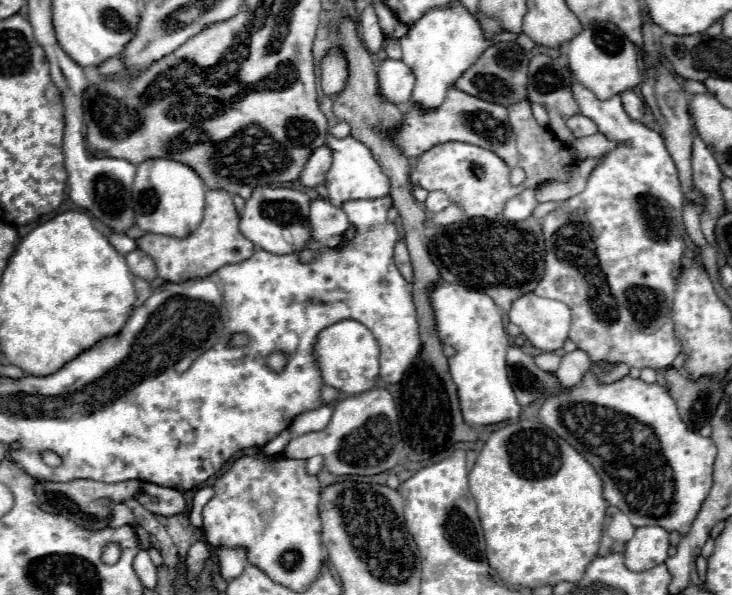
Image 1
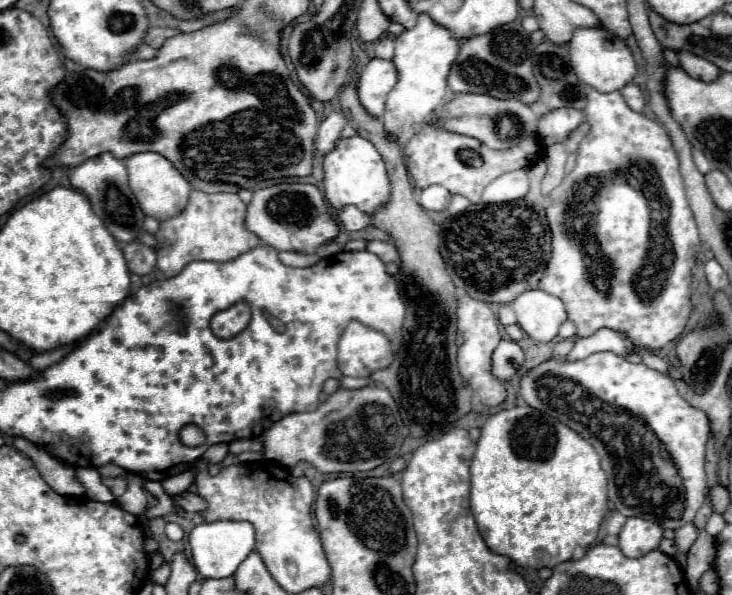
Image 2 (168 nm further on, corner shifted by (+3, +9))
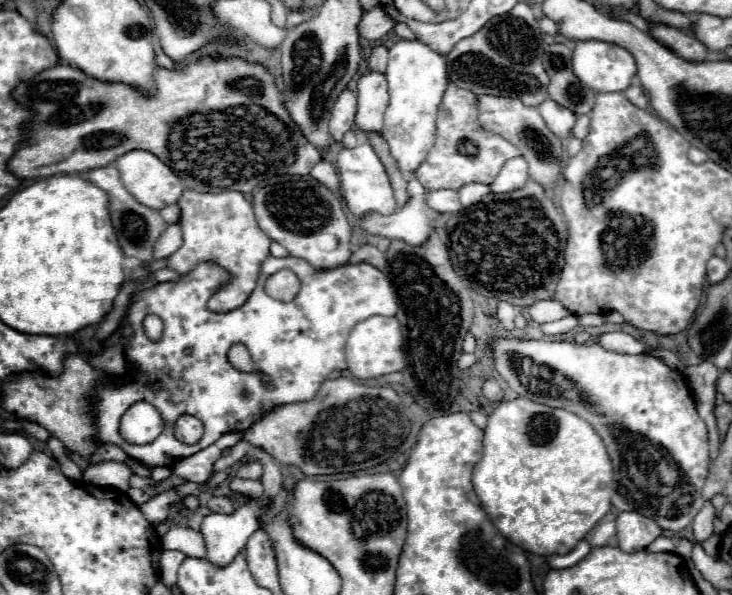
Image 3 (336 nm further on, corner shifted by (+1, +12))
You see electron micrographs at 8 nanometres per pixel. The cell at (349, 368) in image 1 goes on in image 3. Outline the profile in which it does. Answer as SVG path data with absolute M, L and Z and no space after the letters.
M371 316L367 320L357 322L349 332L345 344L345 356L347 356L349 374L359 380L399 372L399 368L403 368L403 336L399 320L393 316Z

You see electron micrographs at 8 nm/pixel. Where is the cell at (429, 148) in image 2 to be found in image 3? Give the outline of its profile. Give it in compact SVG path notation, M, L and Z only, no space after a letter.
M449 84L449 88L445 90L443 102L439 106L439 116L437 116L435 146L425 158L425 162L415 170L415 178L423 184L425 190L437 190L437 188L459 190L461 186L471 182L491 184L491 180L495 180L503 164L509 158L515 158L521 154L511 142L503 140L501 136L487 134L479 128L475 100L477 96L473 92L455 88L453 84Z

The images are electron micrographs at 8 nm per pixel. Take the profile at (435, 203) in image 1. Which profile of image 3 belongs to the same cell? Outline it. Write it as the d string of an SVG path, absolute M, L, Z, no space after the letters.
M431 190L431 192L427 192L427 204L435 212L459 212L459 210L463 210L457 190Z

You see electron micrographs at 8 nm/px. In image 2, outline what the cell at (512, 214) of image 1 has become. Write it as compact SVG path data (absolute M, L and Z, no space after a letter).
M527 169L509 171L501 177L497 177L485 191L481 201L483 203L507 203L515 199L523 199L529 189L529 177Z

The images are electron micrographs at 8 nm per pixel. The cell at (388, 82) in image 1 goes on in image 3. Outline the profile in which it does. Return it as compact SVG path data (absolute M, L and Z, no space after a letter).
M365 72L357 80L357 116L355 126L359 130L375 130L381 132L383 128L383 114L389 104L387 94L387 78L383 72Z

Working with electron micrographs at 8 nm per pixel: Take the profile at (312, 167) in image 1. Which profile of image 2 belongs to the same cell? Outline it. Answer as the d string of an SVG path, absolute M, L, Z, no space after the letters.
M337 111L329 113L319 127L319 133L317 133L317 139L315 139L315 149L321 155L331 153L333 147L337 147L337 143L341 139L341 131L343 131L345 125L347 125L347 119L345 119L343 113L337 113Z

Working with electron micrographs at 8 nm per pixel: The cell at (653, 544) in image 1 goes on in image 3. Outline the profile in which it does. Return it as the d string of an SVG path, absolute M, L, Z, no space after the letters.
M621 512L615 524L617 524L619 548L623 548L623 552L645 550L663 532L659 524L655 524L655 520L639 516L637 512Z

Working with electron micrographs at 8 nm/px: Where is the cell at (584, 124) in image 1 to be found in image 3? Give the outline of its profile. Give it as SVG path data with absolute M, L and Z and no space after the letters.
M545 100L539 106L539 112L547 124L547 128L559 136L559 138L569 138L571 130L575 126L575 114L569 108L559 108L559 104L555 104L553 100Z

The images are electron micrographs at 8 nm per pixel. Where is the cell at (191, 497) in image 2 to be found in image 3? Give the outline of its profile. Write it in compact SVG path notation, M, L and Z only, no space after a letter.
M211 496L211 498L207 500L207 508L209 508L211 512L221 512L221 514L229 514L229 512L235 510L233 502L231 502L229 498L225 498L225 496Z

